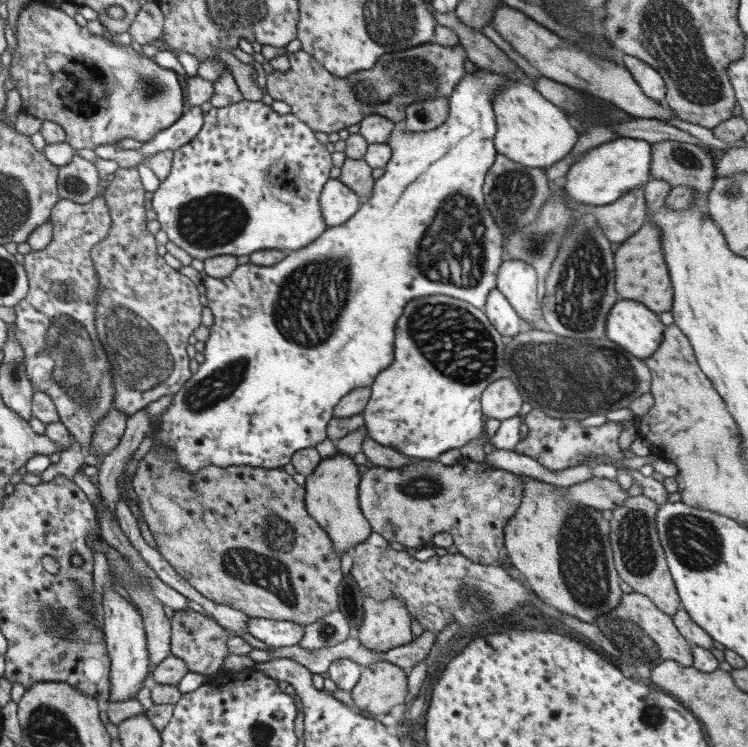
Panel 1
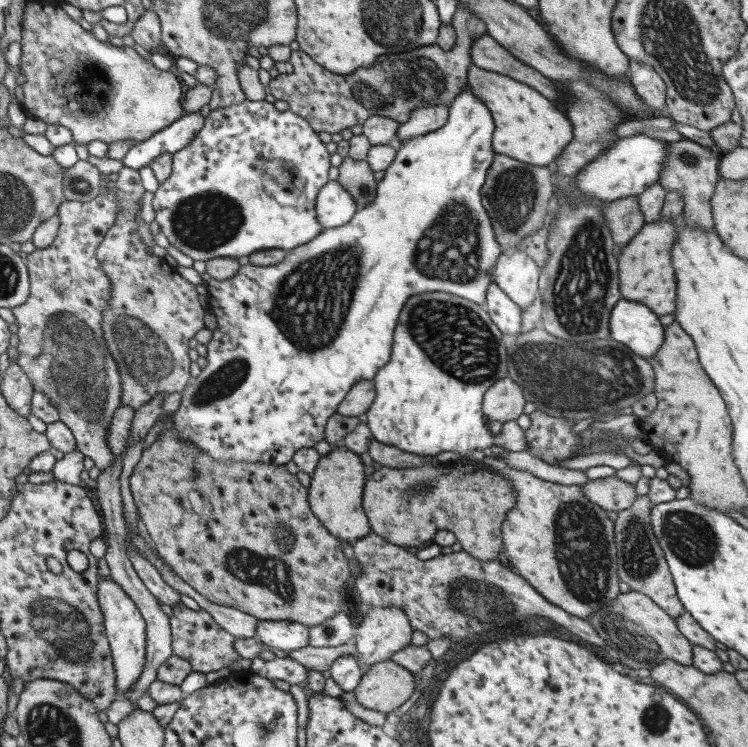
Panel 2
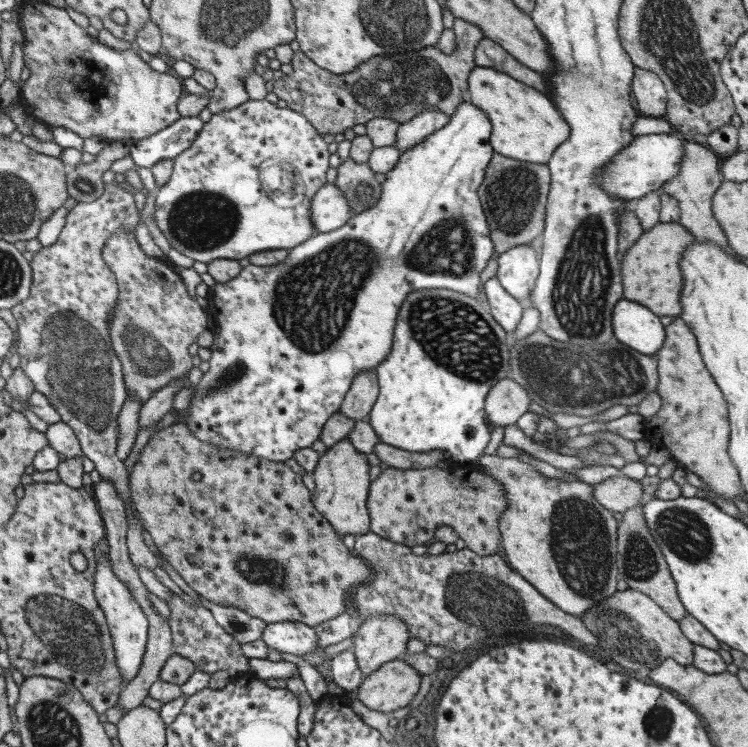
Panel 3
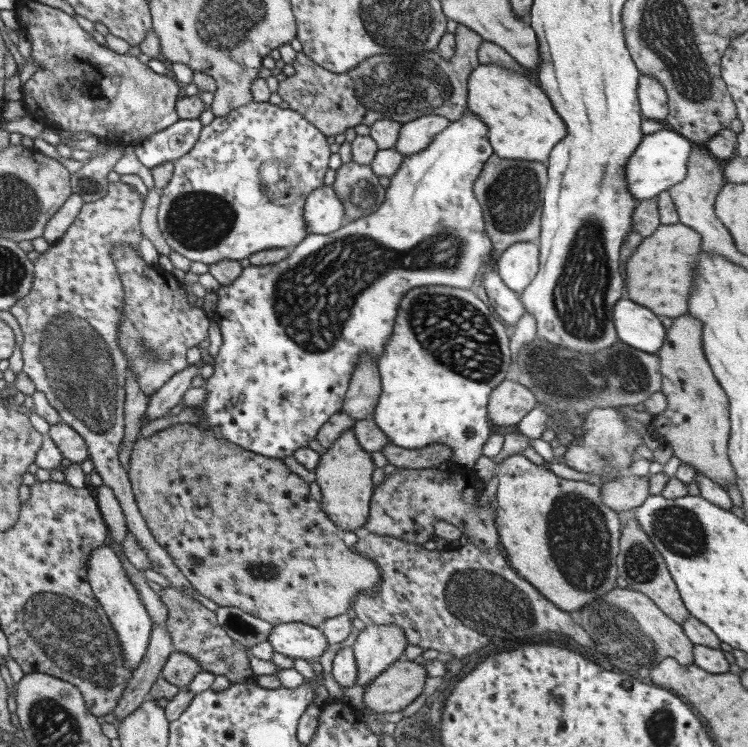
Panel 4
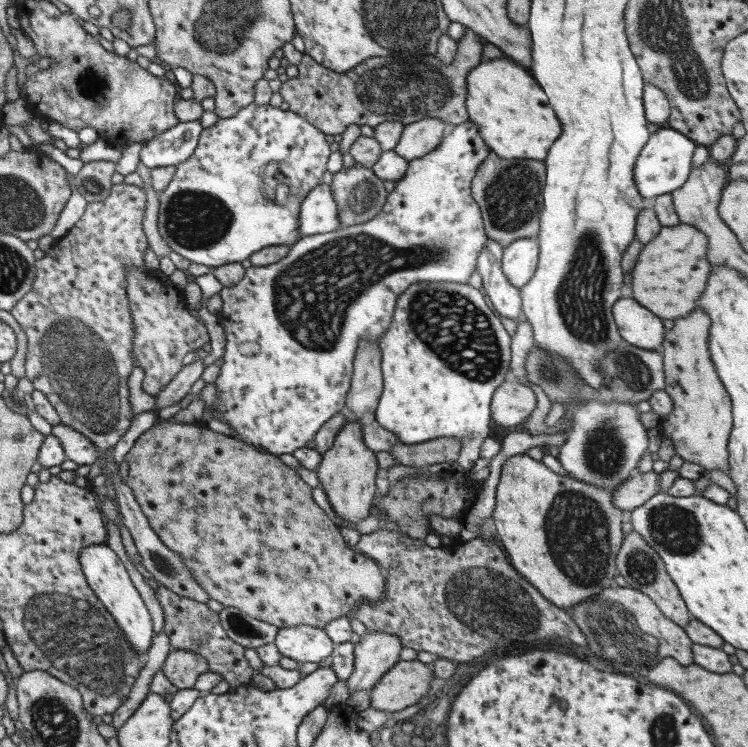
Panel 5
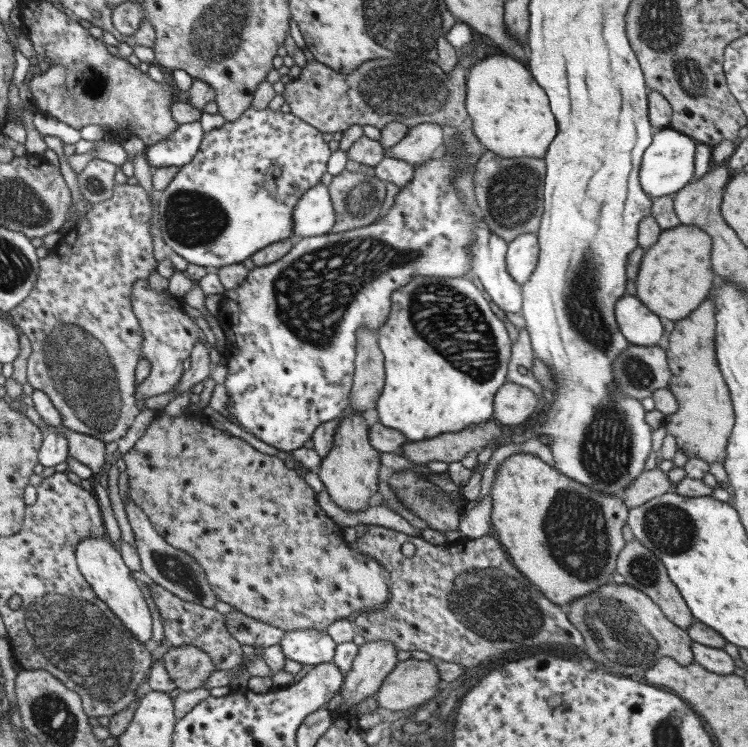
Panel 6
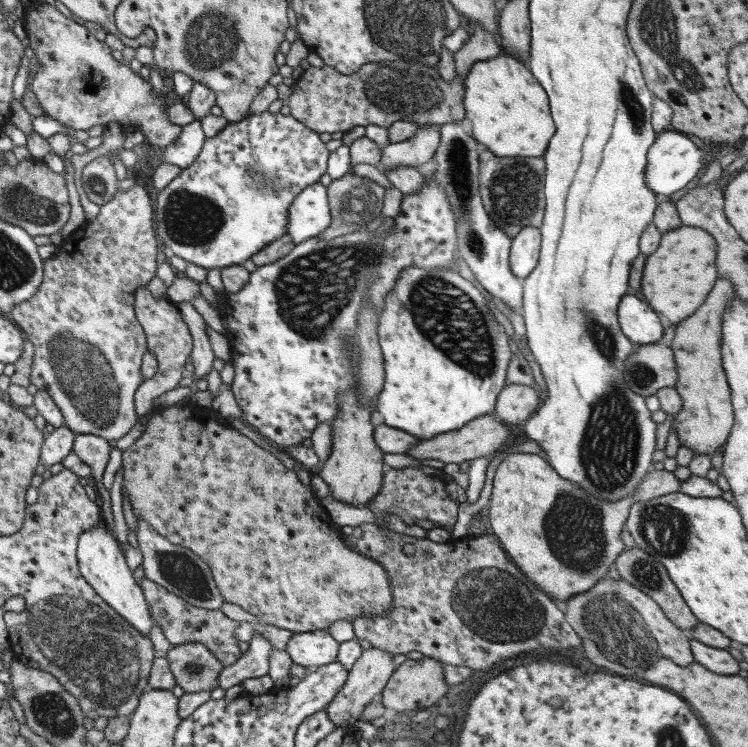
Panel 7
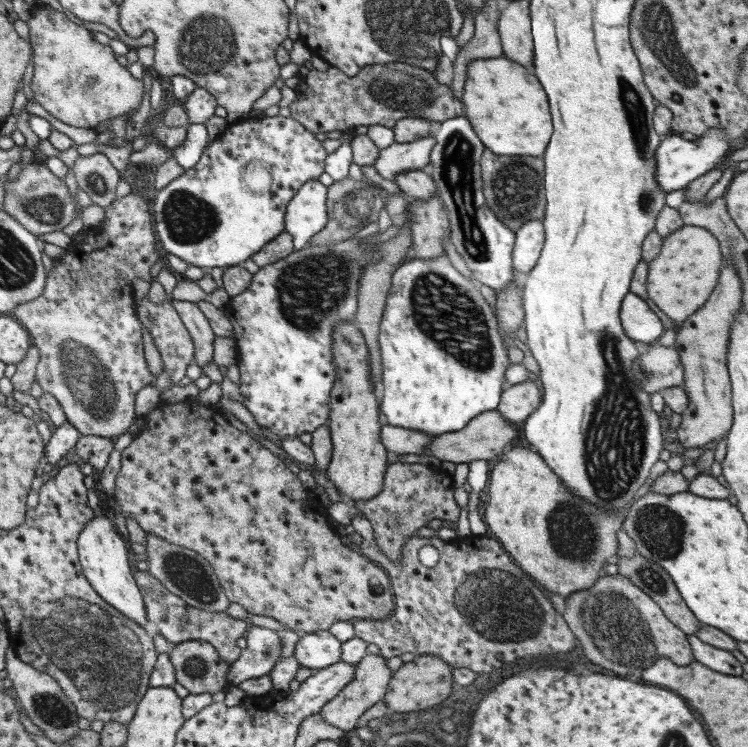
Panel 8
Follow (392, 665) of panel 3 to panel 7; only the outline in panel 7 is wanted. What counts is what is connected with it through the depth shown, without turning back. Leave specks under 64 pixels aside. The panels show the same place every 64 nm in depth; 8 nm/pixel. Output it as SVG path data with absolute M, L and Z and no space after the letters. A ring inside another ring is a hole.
M423 657L419 660L406 659L390 675L388 684L382 691L382 704L385 708L392 708L398 712L422 710L436 703L448 692L448 682L444 676L443 663L432 658Z

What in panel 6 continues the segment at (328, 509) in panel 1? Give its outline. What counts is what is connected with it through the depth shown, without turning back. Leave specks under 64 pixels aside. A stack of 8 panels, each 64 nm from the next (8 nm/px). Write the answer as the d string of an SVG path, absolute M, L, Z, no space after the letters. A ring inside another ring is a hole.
M352 406L348 407L351 413L340 418L332 448L315 470L334 503L348 512L360 512L369 508L370 498L378 492L381 452L370 444L370 428L362 412L356 412Z

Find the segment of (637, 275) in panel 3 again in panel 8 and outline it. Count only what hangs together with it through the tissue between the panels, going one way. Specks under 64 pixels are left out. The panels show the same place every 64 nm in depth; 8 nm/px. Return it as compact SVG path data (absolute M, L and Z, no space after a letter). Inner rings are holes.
M684 224L663 238L662 250L650 262L645 285L648 298L679 325L707 302L718 283L723 262L719 240L712 232Z

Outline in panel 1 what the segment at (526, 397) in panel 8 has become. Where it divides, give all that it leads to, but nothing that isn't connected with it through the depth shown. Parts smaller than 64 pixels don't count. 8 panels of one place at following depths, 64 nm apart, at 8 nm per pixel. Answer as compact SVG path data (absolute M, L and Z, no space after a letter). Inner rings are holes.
M506 376L488 385L482 391L480 399L481 410L486 419L499 421L518 415L523 402L517 385Z

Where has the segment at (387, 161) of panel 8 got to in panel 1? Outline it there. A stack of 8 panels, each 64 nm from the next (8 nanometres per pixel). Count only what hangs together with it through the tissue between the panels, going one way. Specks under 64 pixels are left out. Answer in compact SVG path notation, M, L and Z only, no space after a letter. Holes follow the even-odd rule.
M433 97L406 105L404 129L414 132L434 130L444 124L449 115L449 99Z

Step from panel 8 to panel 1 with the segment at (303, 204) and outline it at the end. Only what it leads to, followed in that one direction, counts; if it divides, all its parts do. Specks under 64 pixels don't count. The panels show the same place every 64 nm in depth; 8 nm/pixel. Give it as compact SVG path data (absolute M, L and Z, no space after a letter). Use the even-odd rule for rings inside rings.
M339 179L328 180L320 192L320 209L328 227L345 223L360 207L360 197Z

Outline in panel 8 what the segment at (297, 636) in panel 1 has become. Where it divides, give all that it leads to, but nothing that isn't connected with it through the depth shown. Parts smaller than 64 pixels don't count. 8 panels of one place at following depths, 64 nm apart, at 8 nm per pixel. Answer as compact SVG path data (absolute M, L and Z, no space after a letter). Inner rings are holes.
M329 631L308 633L296 642L293 657L300 667L323 669L342 660L342 642Z

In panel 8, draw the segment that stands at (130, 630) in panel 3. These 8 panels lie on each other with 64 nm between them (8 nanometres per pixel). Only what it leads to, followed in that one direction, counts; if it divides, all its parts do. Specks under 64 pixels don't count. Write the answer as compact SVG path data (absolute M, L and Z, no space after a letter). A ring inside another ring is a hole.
M101 508L97 516L84 528L77 540L77 552L79 562L92 588L118 612L122 612L129 620L138 624L141 628L152 629L146 616L144 599L140 587L134 579L130 562L128 562L128 550L126 539L116 530L113 522L105 516L105 509Z

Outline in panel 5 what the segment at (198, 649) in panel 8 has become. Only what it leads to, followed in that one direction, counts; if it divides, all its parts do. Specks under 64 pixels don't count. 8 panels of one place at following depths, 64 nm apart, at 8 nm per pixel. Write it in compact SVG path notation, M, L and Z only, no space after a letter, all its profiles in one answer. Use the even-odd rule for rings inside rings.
M175 649L170 652L161 668L164 676L179 689L194 688L200 675L210 671L206 658L198 652Z

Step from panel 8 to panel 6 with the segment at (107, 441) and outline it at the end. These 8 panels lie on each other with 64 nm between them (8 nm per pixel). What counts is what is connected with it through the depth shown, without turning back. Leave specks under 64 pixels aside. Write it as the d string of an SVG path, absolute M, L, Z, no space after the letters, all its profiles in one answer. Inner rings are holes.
M64 425L57 426L55 429L55 432L58 432L58 434L66 436L69 456L72 456L74 460L78 460L78 462L82 462L82 464L86 464L86 466L91 468L92 476L95 477L96 480L93 493L96 495L103 516L106 535L115 548L119 550L121 531L111 508L108 492L100 484L100 471L105 463L106 443L102 442L102 440L98 440L98 438L94 438L94 436L88 436L87 434L70 430Z

